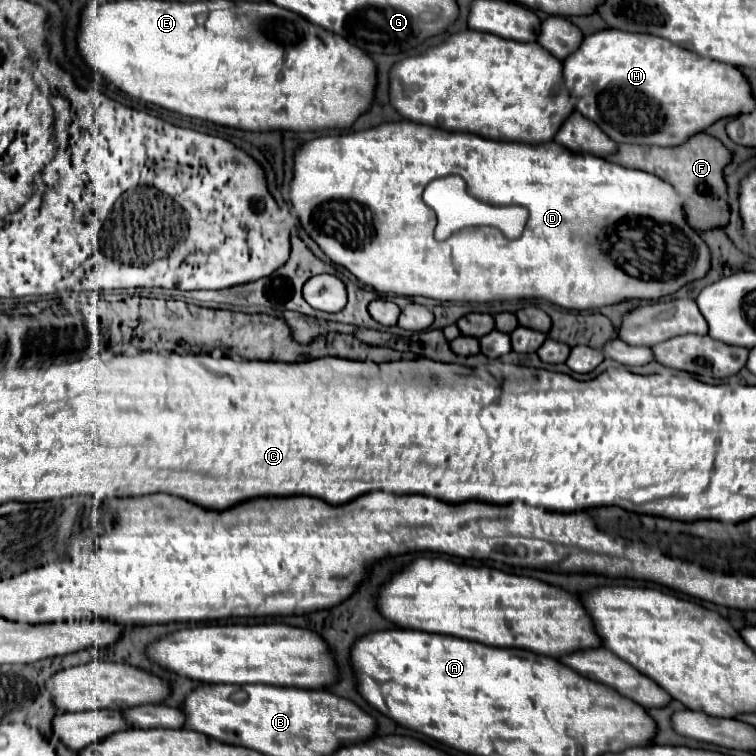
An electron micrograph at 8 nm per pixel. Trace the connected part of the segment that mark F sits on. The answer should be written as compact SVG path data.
M705 132L689 138L689 142L675 146L675 148L623 144L623 146L619 146L619 152L613 156L607 156L607 160L617 162L625 168L635 168L635 170L655 174L661 180L669 182L689 202L695 202L691 206L687 204L687 212L689 212L687 222L691 228L695 228L699 232L725 228L733 220L733 210L727 200L727 184L725 184L725 174L723 174L725 166L731 164L733 156L727 150L727 146L723 146L717 138L713 138Z

